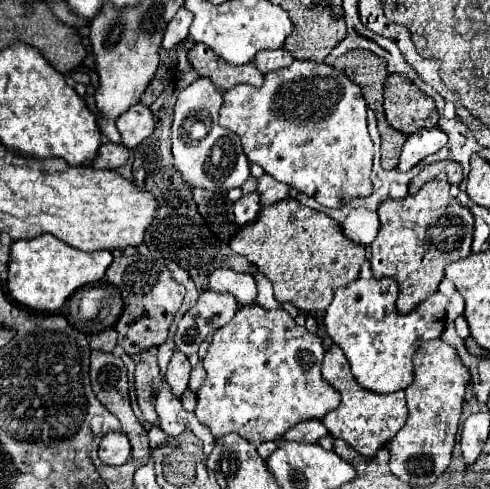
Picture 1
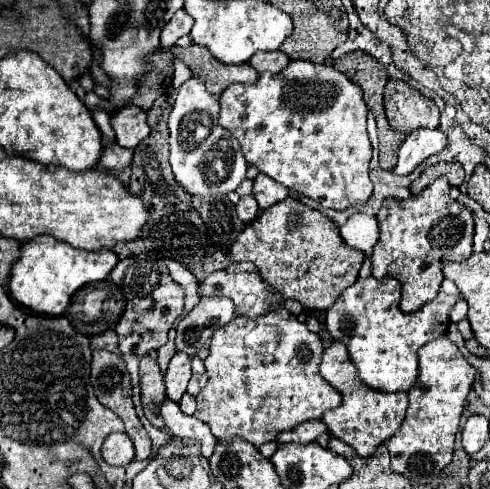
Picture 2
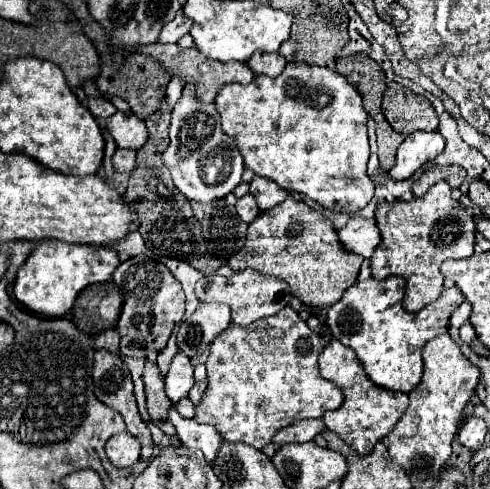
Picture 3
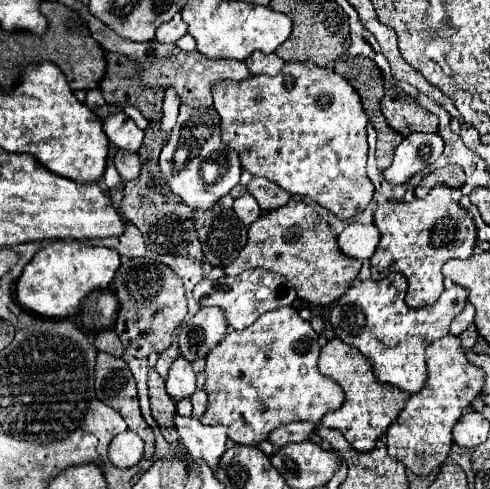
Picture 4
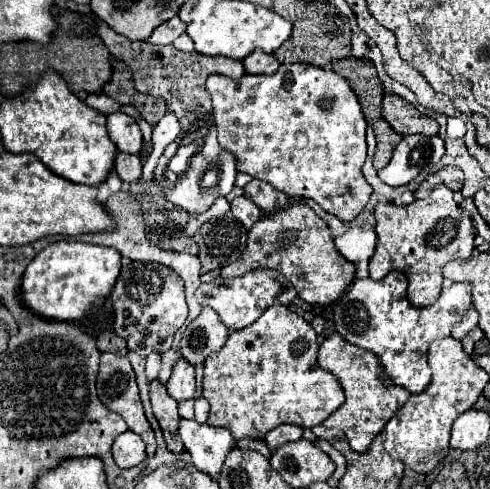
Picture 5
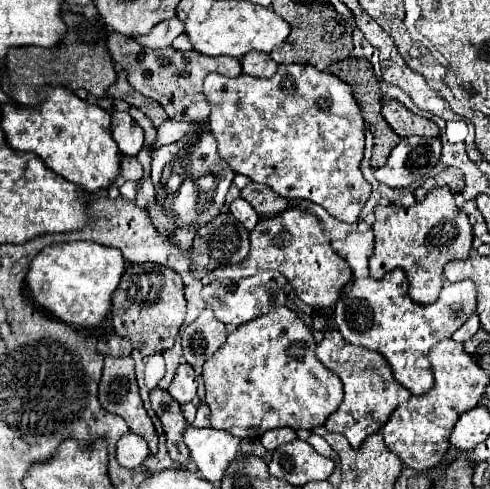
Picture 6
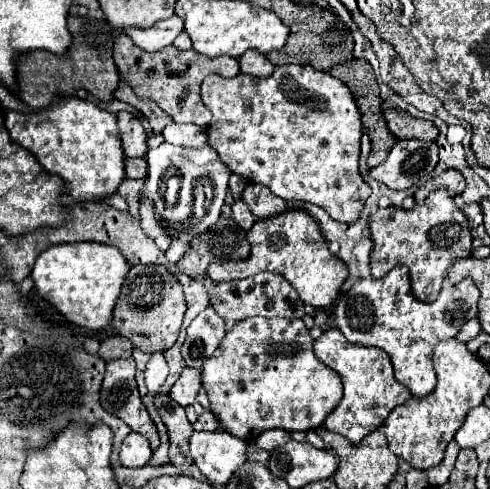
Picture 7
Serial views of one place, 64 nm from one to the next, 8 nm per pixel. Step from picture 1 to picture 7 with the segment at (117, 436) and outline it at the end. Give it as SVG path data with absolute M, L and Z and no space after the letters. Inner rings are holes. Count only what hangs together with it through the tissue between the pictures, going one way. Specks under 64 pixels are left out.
M130 432L122 444L120 462L128 468L140 468L140 466L146 466L150 458L152 458L152 448L148 440L142 434Z

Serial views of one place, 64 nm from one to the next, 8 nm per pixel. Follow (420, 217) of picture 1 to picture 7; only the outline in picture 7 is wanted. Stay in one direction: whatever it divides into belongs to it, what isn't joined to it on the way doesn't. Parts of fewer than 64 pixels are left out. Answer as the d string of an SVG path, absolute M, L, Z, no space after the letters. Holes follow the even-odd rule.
M444 188L430 192L426 202L422 206L416 204L412 210L394 206L376 208L376 212L370 214L368 228L374 242L370 254L372 276L382 278L394 266L408 266L412 294L420 302L434 302L440 294L448 268L458 258L468 258L472 254L472 234L468 220Z

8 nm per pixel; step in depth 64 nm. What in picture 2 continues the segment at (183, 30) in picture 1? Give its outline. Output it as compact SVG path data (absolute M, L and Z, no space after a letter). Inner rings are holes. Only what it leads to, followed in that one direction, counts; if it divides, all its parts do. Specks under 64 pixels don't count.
M178 10L178 12L174 14L174 18L172 18L172 20L166 24L166 28L162 30L162 36L160 36L162 46L164 46L164 48L174 46L180 36L184 36L184 34L190 32L192 24L194 24L192 16L188 16L184 10Z

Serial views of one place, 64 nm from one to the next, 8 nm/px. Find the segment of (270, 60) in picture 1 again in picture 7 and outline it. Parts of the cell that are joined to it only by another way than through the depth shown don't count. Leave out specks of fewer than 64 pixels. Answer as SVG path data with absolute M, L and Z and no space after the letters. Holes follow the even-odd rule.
M256 50L244 52L244 54L238 58L238 62L240 62L240 72L242 72L242 74L266 78L266 76L270 76L270 74L274 72L274 66L270 64L270 60L268 60L264 54L256 52Z

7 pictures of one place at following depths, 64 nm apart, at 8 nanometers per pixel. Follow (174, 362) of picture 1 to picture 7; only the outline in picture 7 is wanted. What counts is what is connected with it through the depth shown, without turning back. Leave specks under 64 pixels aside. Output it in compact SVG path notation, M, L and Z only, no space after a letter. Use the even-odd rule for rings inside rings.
M184 368L184 372L180 374L180 378L176 380L176 384L170 390L172 400L176 400L180 406L192 406L196 402L196 394L202 386L200 380L200 370L192 370L192 368Z

